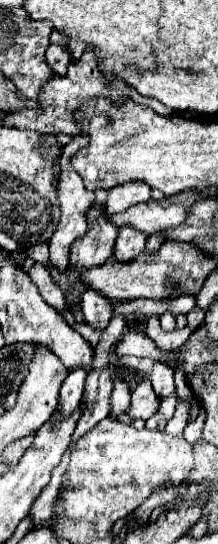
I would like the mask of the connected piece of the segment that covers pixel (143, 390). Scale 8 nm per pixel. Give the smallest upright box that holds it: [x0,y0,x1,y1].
[128,381,158,419]

